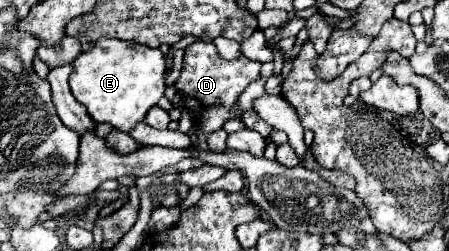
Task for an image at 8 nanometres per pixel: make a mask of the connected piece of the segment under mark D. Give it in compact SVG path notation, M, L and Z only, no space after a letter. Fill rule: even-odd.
M199 40L185 48L183 70L175 82L175 88L181 94L181 106L193 112L195 126L205 136L209 136L213 130L219 130L227 120L241 118L243 110L239 108L237 100L253 80L261 78L259 70L261 70L261 62L253 62L245 56L239 56L235 60L225 60L219 56L213 42Z

